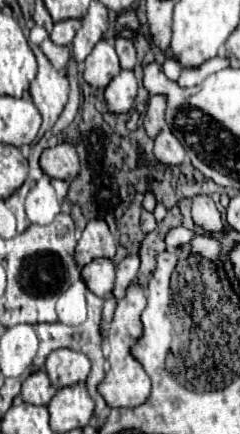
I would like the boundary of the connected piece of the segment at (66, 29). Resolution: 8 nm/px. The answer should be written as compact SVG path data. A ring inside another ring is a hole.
M65 19L65 21L57 21L53 31L51 31L51 41L55 45L71 45L77 29L79 29L79 21L75 19Z

